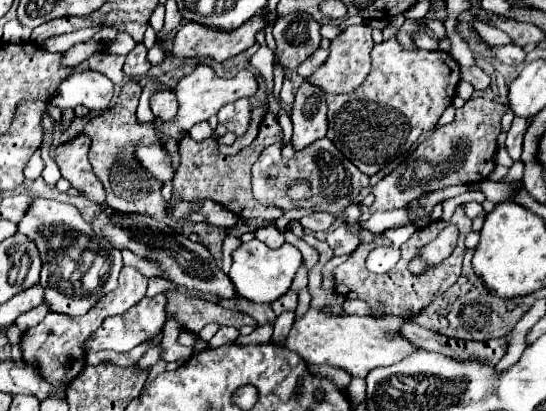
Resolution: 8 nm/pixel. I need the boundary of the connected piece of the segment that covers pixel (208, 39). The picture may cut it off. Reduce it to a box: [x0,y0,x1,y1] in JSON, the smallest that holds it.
[173,16,267,62]

